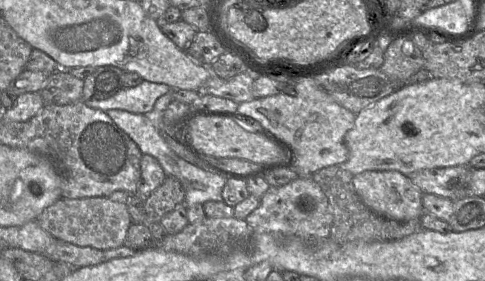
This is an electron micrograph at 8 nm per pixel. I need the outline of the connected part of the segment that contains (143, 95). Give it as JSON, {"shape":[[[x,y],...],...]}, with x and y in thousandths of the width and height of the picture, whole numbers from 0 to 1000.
{"shape":[[[295,285],[278,310],[254,310],[237,338],[212,356],[173,356],[188,381],[221,395],[225,388],[260,391],[270,402],[315,413],[322,356],[348,327],[353,310],[338,295],[318,295]]]}

